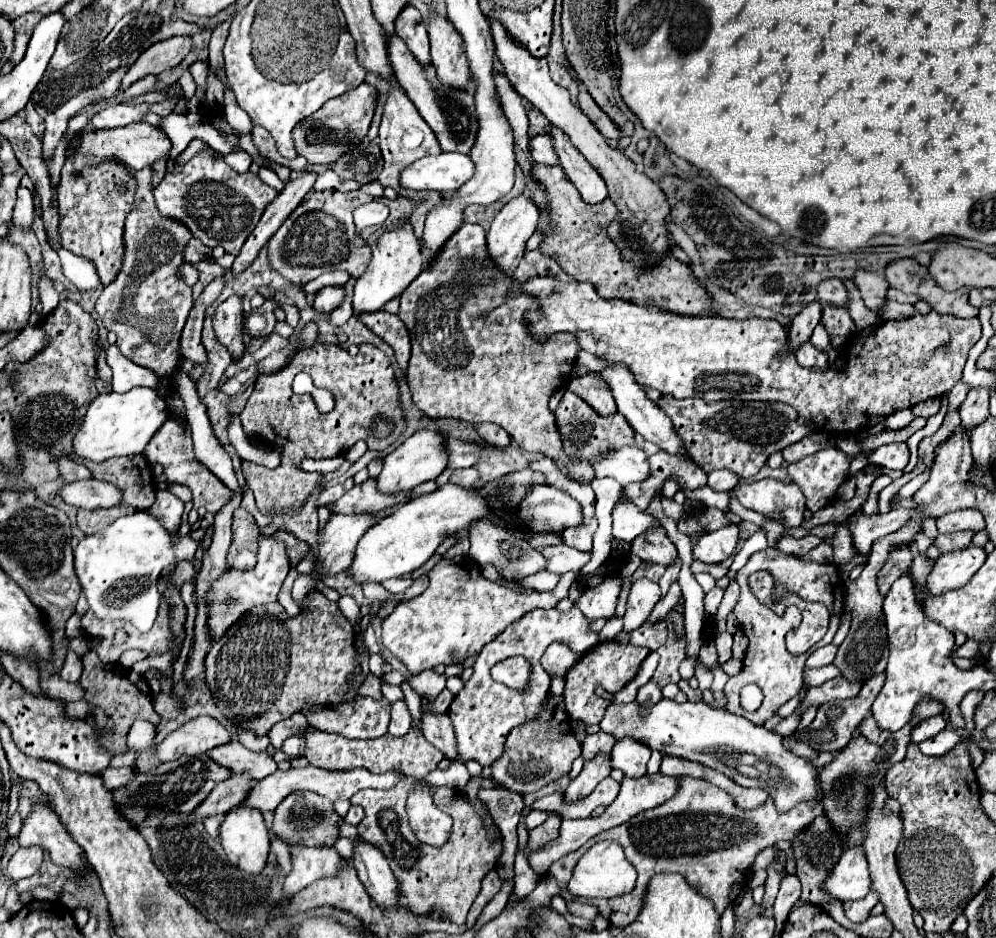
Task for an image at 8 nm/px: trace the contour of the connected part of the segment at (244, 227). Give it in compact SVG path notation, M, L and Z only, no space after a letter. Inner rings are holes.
M201 153L195 155L181 173L163 177L153 195L161 215L185 223L207 247L221 245L227 253L237 255L277 191L265 185L259 175L251 171L235 173L227 163L211 159L209 153Z

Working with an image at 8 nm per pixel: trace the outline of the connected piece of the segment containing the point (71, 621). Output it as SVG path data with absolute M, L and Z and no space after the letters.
M75 612L67 621L65 627L65 635L72 639L83 636L83 631L81 629L81 617Z

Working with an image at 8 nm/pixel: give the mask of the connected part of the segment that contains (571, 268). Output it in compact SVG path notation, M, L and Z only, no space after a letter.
M535 165L533 175L543 183L549 205L553 227L543 227L545 239L541 245L549 245L549 253L557 257L559 265L577 281L591 283L601 297L605 299L627 299L641 305L657 305L659 309L673 311L679 315L703 315L709 311L709 297L705 289L691 277L691 271L685 263L677 261L673 255L663 257L657 269L649 269L649 273L641 273L641 269L633 269L629 261L621 261L621 251L613 241L609 241L609 221L617 217L617 205L605 199L603 203L589 205L581 201L577 187L565 179L565 171L545 165Z

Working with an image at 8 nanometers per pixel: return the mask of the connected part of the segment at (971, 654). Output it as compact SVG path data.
M968 638L967 641L956 650L955 656L958 658L972 659L975 657L978 647L979 645L976 641Z

